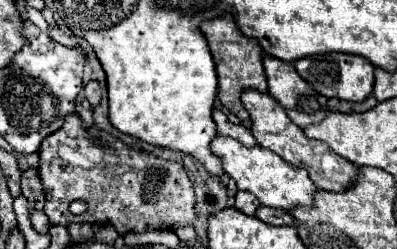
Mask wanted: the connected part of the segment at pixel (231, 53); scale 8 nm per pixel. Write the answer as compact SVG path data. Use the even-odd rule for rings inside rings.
M220 16L216 20L208 20L202 24L202 32L206 34L216 72L218 72L218 100L234 114L240 118L240 122L248 124L250 116L246 108L242 106L242 92L248 88L254 88L258 92L268 92L266 86L266 72L262 66L262 48L254 38L248 38L240 32L236 20L232 16Z

